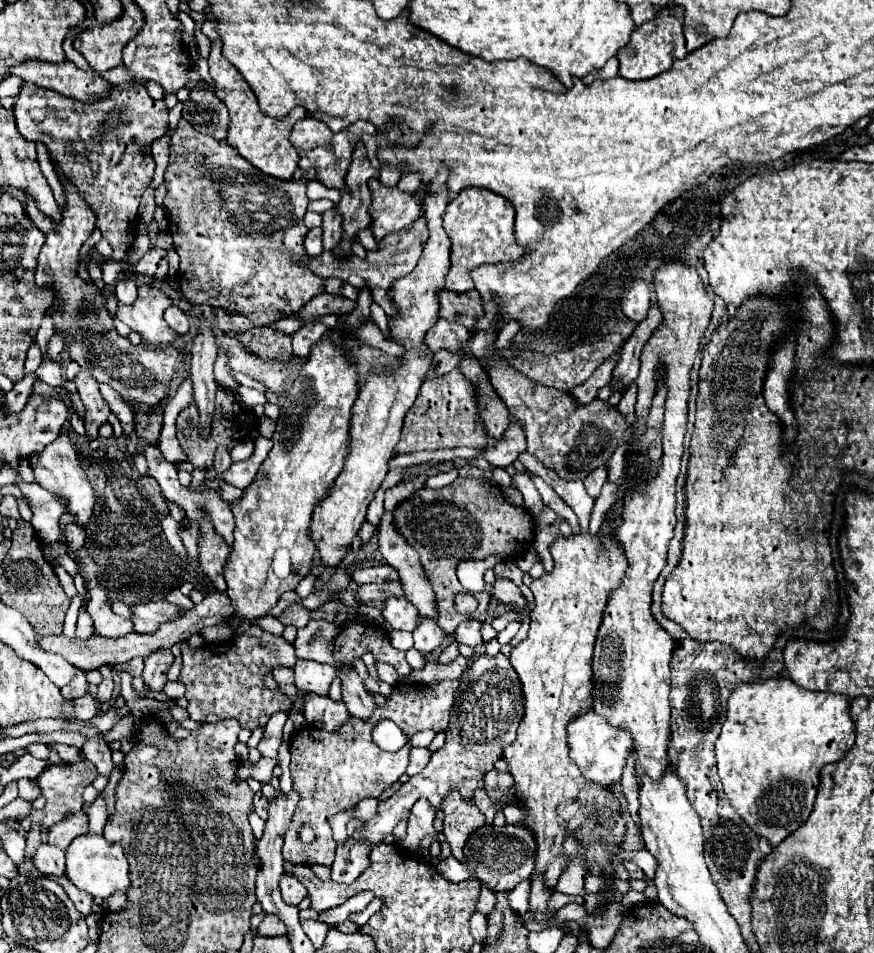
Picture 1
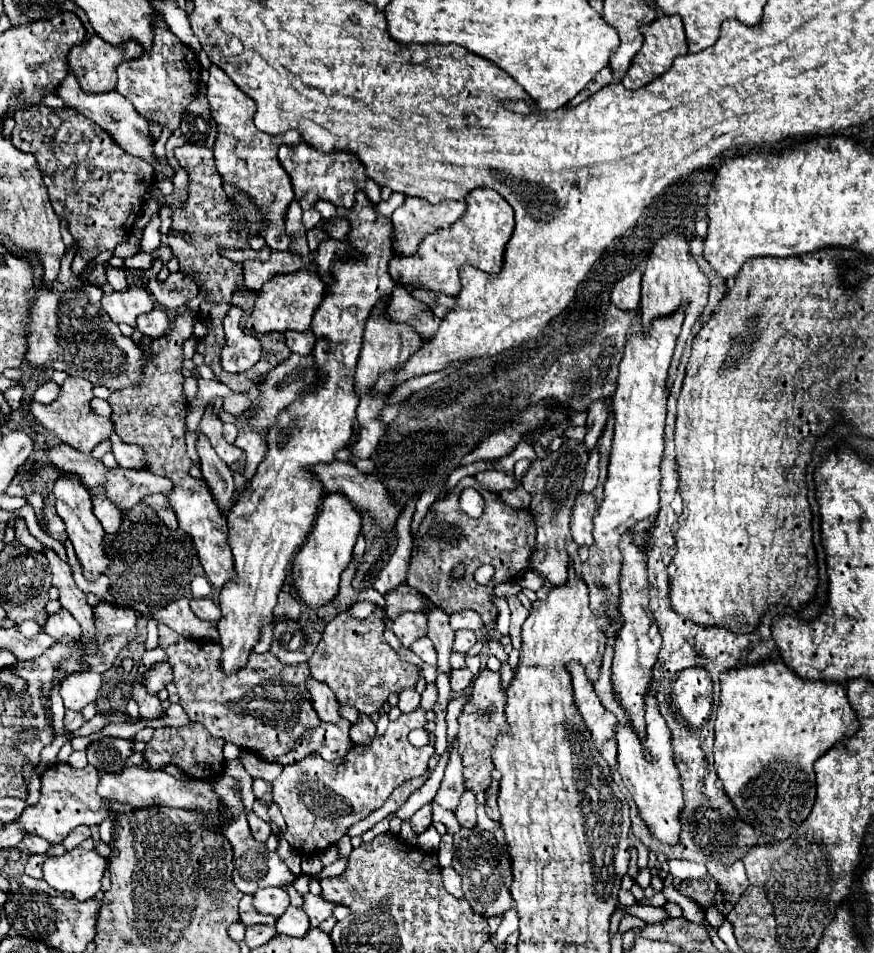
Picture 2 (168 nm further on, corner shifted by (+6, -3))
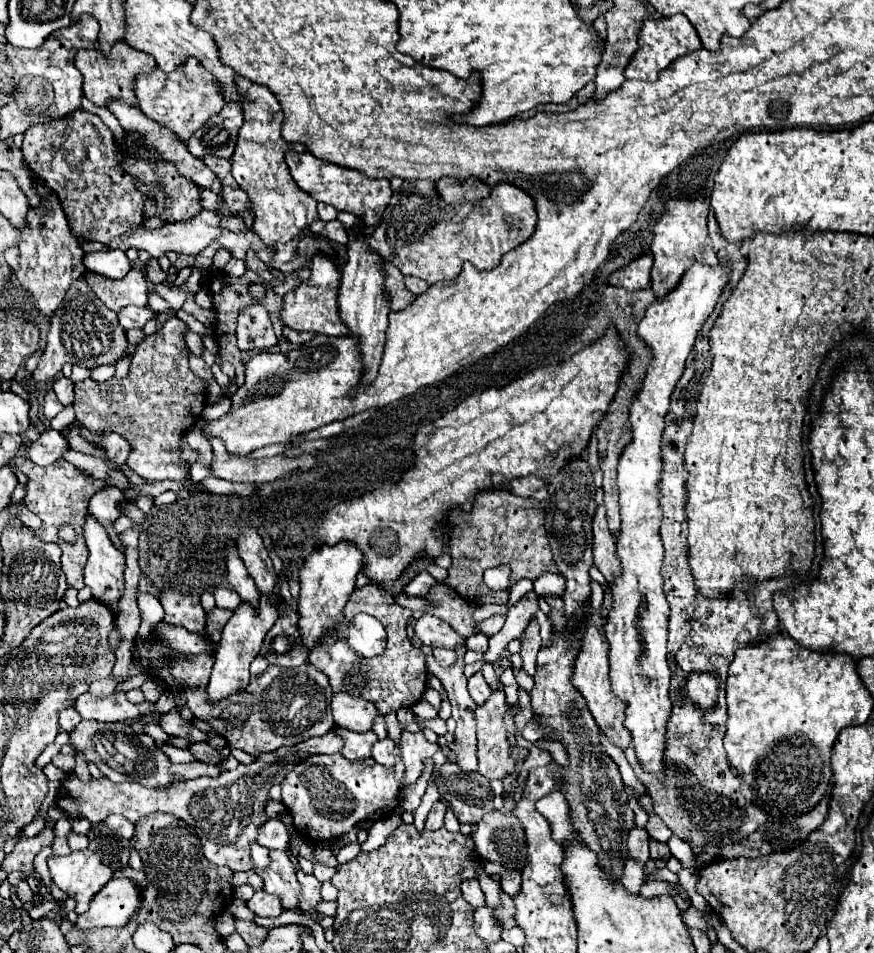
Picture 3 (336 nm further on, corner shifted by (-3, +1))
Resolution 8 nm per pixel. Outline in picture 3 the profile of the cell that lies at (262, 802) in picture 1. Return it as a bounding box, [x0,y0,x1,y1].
[258,818,290,850]

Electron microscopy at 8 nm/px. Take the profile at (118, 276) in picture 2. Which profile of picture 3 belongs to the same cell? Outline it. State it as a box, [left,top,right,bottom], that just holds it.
[82,250,130,278]

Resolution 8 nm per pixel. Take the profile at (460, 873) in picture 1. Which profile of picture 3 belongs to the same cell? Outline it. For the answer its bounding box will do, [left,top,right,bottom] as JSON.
[462,880,486,908]

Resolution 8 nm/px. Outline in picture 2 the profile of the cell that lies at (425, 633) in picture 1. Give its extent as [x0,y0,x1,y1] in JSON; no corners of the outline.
[411,636,437,666]

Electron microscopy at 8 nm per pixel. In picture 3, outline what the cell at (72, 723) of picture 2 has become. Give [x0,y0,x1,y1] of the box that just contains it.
[58,708,82,732]

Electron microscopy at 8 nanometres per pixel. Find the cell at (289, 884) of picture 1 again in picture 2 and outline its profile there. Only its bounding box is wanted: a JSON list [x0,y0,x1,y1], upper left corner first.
[253,888,289,918]

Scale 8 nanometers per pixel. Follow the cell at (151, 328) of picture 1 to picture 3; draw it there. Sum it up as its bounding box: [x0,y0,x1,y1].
[84,268,148,312]

